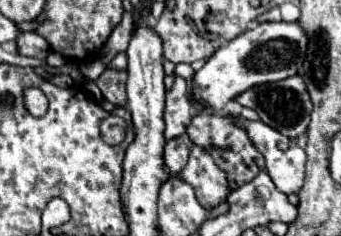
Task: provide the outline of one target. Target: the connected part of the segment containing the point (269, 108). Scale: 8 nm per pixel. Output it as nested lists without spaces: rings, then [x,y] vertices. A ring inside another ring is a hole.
[[[291,76],[287,80],[273,82],[273,84],[253,86],[251,90],[245,90],[243,94],[239,94],[239,98],[235,98],[235,100],[245,108],[255,110],[259,114],[261,122],[265,122],[267,126],[279,130],[283,136],[289,136],[289,138],[297,138],[307,130],[309,116],[313,110],[311,98],[307,94],[307,88],[305,88],[305,82],[301,76]]]

